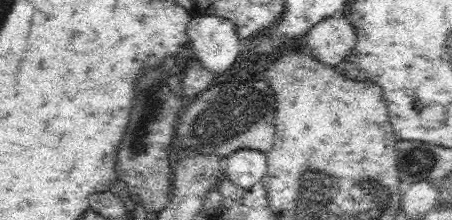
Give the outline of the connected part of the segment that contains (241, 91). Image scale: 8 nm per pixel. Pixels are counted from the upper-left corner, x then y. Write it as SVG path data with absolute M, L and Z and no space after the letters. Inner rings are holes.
M245 80L245 82L224 82L212 86L207 91L203 91L179 117L179 128L176 131L175 143L180 148L198 152L203 156L215 154L224 160L235 150L249 148L266 153L274 146L275 131L275 93L266 81Z

